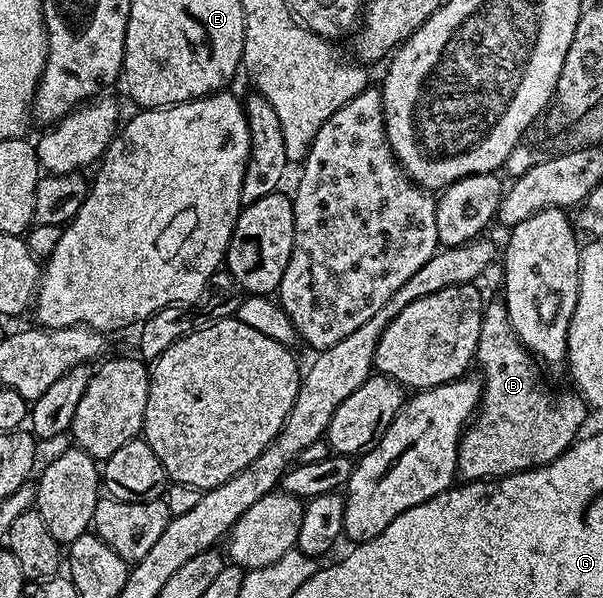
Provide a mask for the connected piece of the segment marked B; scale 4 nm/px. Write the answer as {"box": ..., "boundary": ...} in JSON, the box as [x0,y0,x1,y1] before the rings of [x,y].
{"box":[457,298,586,481],"boundary":[[[497,298],[484,305],[475,364],[476,367],[481,367],[481,402],[471,423],[461,433],[457,451],[457,476],[462,481],[492,480],[498,476],[509,476],[512,472],[522,472],[528,468],[538,468],[541,464],[550,464],[575,443],[582,431],[580,428],[585,424],[586,402],[576,390],[552,392],[541,381],[542,369],[533,353],[522,344],[513,329],[504,299]]]}

